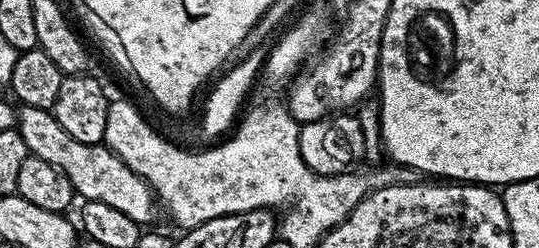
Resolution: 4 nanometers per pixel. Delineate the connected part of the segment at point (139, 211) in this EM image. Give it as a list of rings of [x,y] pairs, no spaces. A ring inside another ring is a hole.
[[[19,105],[17,128],[21,139],[25,139],[28,154],[45,159],[45,163],[53,163],[53,167],[65,171],[69,183],[73,183],[76,194],[83,201],[109,203],[109,207],[117,207],[117,211],[129,215],[129,219],[136,221],[140,227],[150,226],[147,224],[154,219],[155,209],[157,213],[155,194],[145,183],[145,179],[129,171],[122,159],[105,144],[90,145],[73,139],[73,135],[67,134],[65,127],[57,123],[50,109],[41,107]]]

